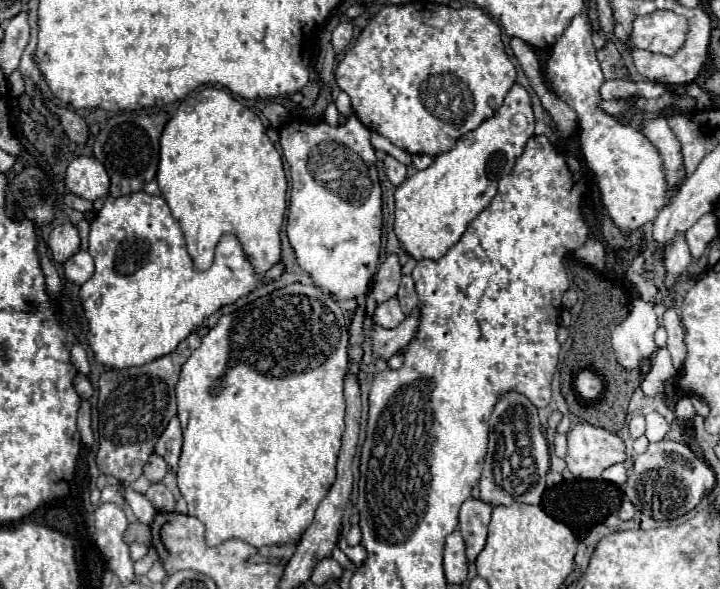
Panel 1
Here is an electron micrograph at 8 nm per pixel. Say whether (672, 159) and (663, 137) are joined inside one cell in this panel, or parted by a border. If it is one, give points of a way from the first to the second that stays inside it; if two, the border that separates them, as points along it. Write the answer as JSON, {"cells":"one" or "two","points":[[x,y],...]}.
{"cells":"one","points":[[666,150]]}

